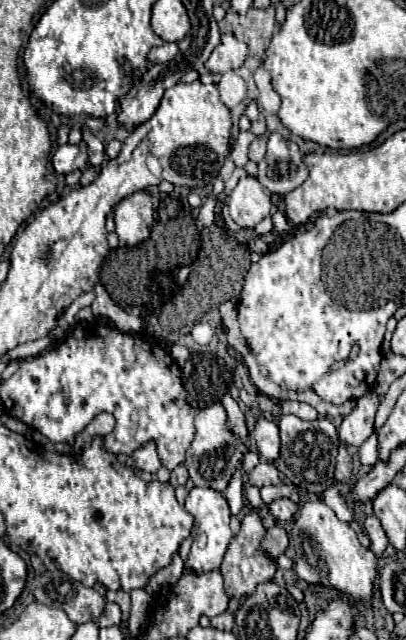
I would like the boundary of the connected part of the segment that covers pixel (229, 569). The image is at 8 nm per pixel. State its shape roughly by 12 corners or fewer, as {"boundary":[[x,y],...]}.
{"boundary":[[252,509],[230,543],[220,573],[224,589],[248,597],[276,575],[260,543]]}

